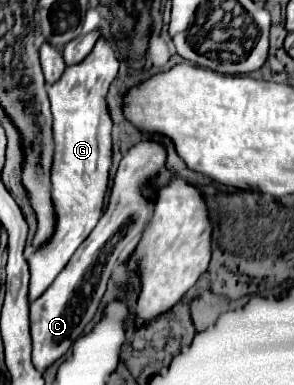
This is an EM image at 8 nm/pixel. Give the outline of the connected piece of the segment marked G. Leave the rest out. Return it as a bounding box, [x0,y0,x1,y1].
[27,36,119,302]

